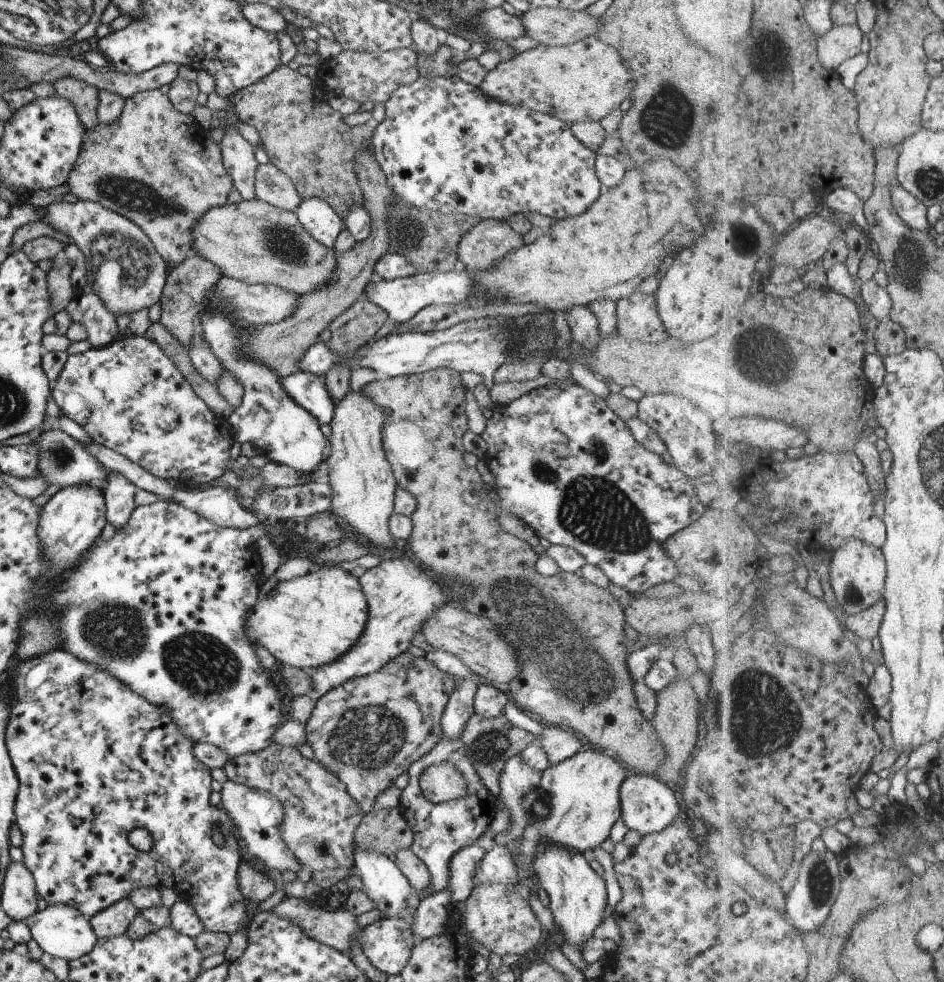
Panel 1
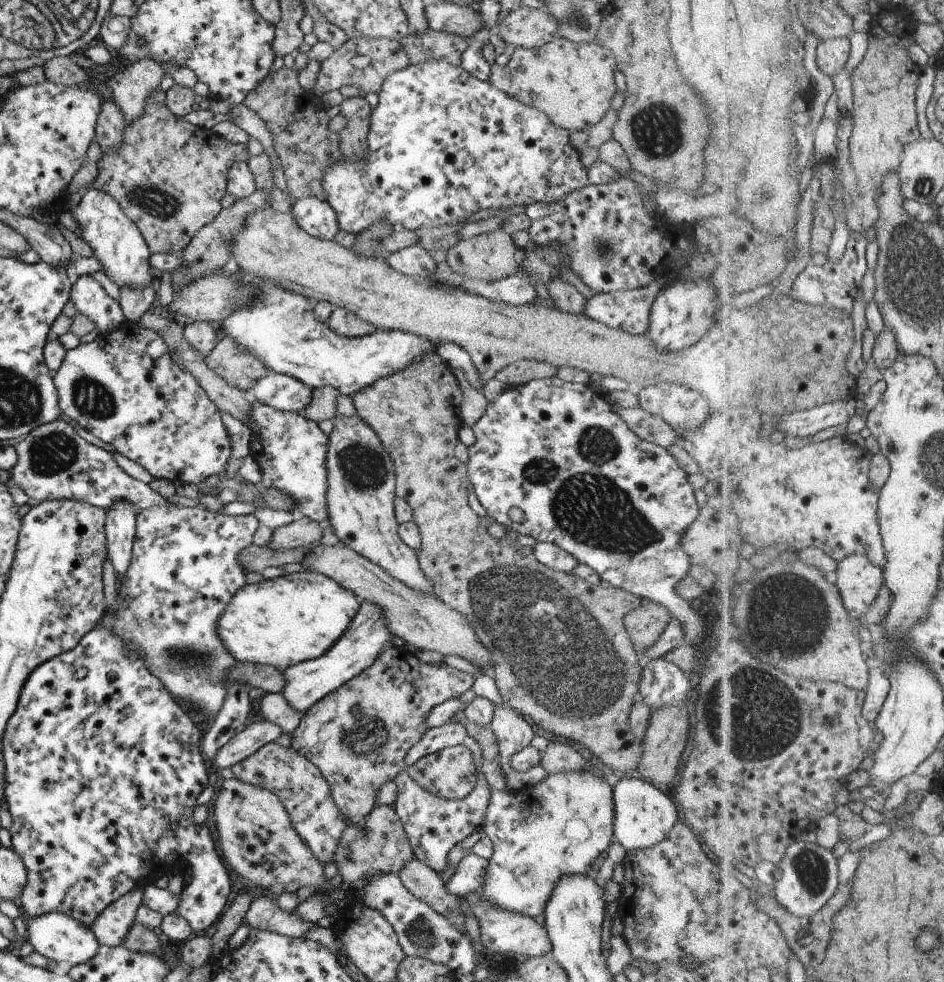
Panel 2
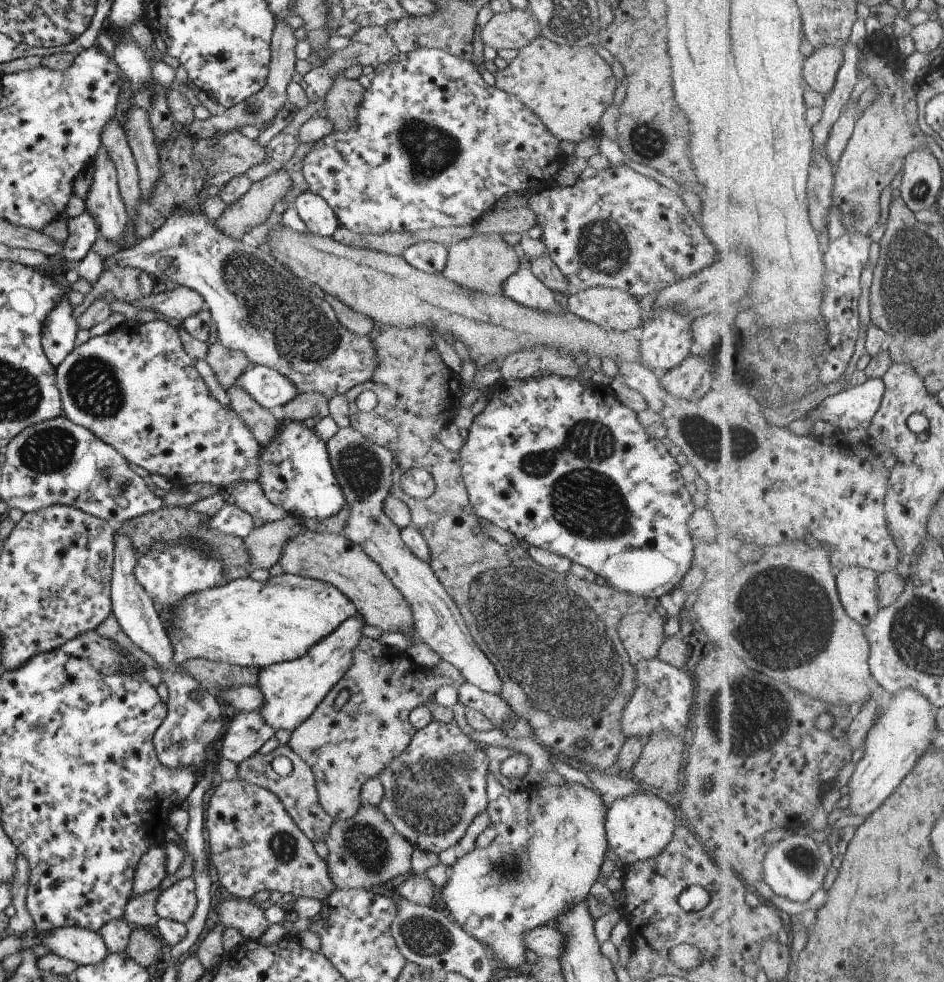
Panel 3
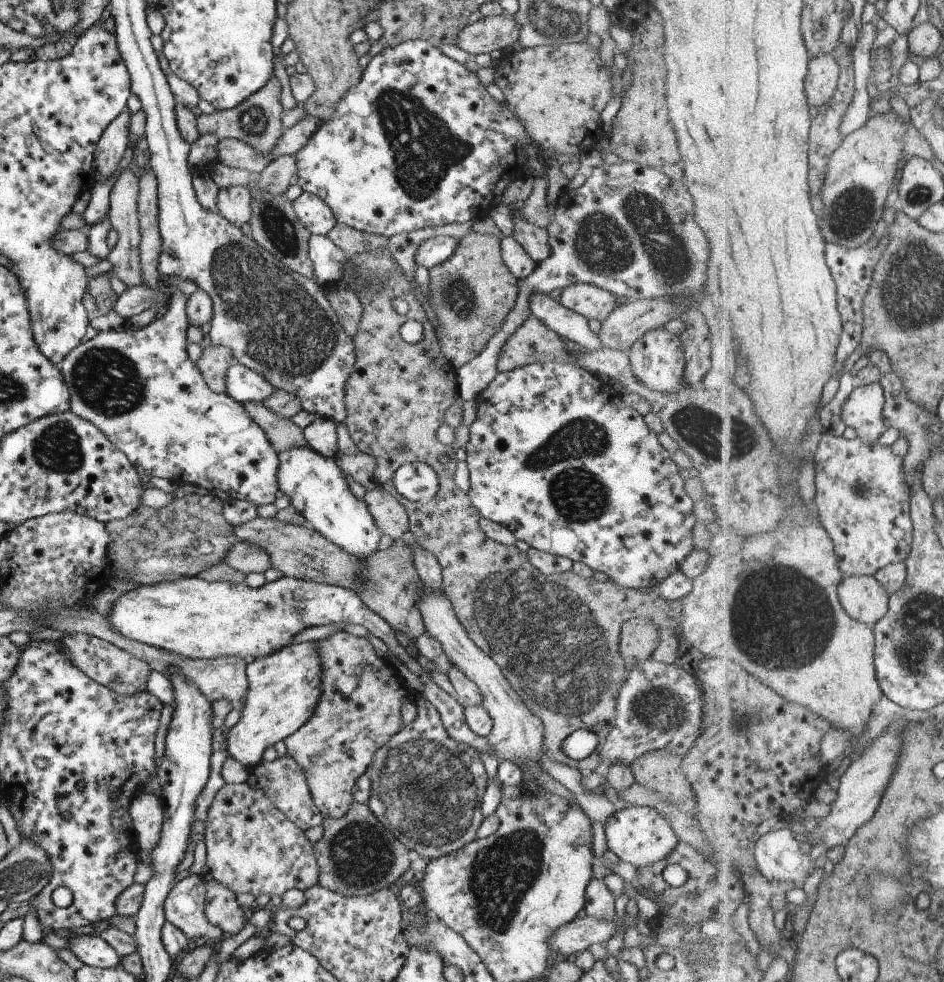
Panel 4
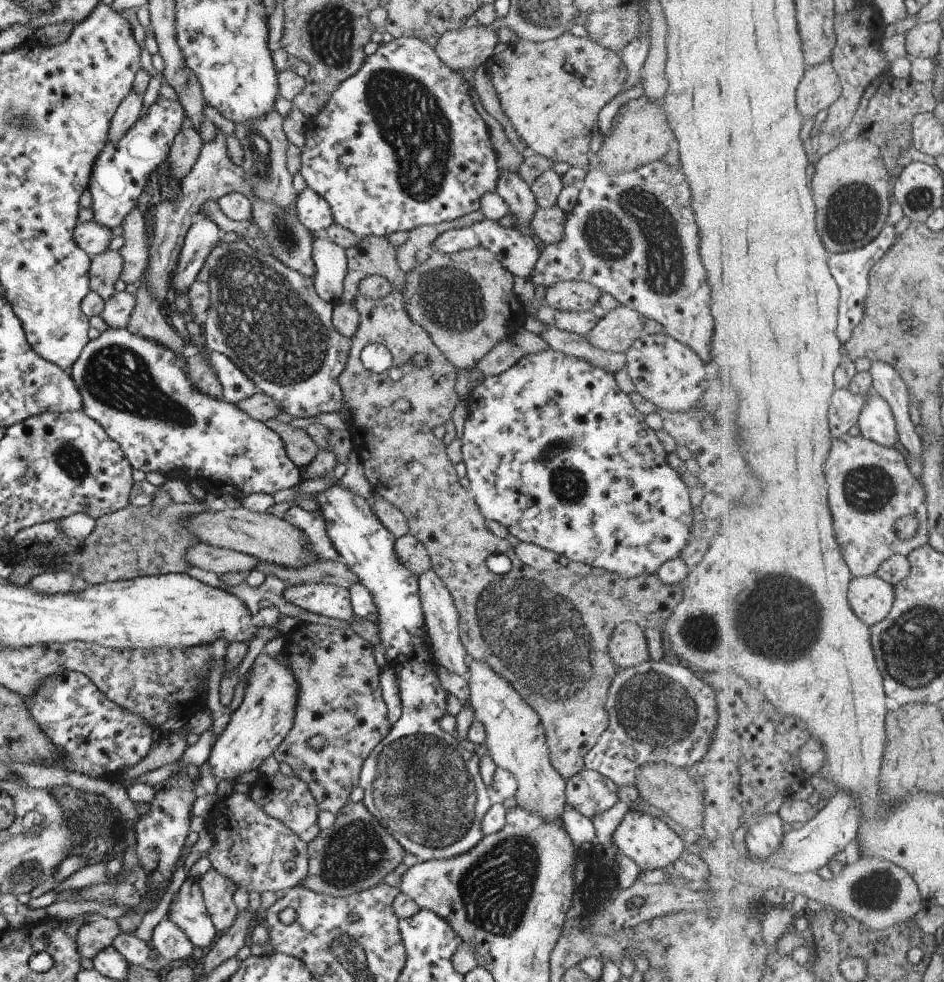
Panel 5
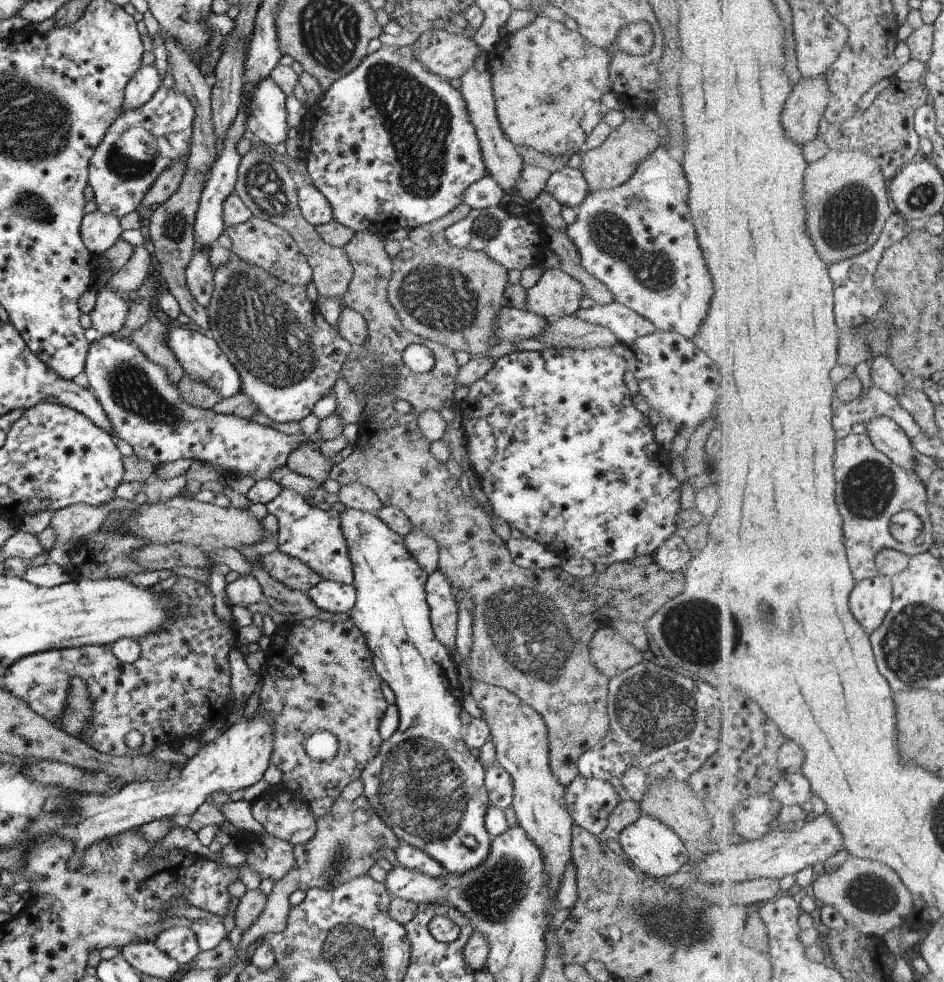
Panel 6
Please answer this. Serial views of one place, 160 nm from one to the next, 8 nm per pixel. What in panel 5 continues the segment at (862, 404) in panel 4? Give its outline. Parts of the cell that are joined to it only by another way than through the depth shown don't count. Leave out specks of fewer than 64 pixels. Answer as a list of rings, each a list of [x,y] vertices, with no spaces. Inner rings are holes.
[[[873,389],[860,410],[857,424],[861,435],[877,444],[893,448],[896,442],[900,442],[896,417],[889,402]]]

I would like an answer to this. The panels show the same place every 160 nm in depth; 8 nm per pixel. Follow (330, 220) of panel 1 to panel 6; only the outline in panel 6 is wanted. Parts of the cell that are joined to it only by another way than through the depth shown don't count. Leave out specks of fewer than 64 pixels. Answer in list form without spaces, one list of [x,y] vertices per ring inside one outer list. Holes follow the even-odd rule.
[[[303,185],[296,190],[301,216],[313,227],[326,224],[333,219],[327,200],[312,186]]]

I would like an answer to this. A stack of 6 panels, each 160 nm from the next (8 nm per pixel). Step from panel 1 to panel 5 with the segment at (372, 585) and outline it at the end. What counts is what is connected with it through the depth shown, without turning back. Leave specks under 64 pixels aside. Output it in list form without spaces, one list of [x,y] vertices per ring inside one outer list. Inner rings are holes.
[[[261,652],[251,668],[245,686],[243,701],[239,708],[231,714],[227,726],[217,737],[208,760],[212,777],[216,783],[225,780],[232,783],[245,772],[253,772],[268,758],[272,757],[275,748],[285,738],[293,725],[293,710],[297,704],[297,682],[291,676],[289,664],[283,655],[271,658]]]

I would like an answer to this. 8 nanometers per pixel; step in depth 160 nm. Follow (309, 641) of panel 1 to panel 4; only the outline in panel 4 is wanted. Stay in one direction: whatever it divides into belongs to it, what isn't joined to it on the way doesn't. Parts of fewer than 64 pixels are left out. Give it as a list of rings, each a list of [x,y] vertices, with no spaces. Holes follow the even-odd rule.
[[[282,576],[274,581],[263,583],[259,588],[248,587],[244,582],[235,584],[232,582],[205,582],[197,577],[184,577],[181,580],[152,585],[143,585],[127,592],[113,602],[111,614],[106,619],[125,638],[141,641],[146,645],[157,647],[168,653],[179,655],[185,659],[216,659],[217,657],[237,657],[245,664],[252,660],[267,655],[272,655],[285,645],[291,644],[293,635],[309,628],[322,624],[357,624],[364,626],[369,633],[377,636],[388,648],[389,656],[397,658],[409,672],[418,676],[425,685],[421,692],[424,700],[438,712],[441,724],[446,733],[453,741],[471,747],[479,753],[493,755],[493,749],[488,745],[486,737],[473,734],[464,719],[462,706],[450,695],[431,682],[429,676],[419,666],[419,663],[399,644],[395,638],[392,628],[372,610],[365,606],[361,599],[353,591],[338,586],[326,585],[325,583],[314,583],[289,576]]]

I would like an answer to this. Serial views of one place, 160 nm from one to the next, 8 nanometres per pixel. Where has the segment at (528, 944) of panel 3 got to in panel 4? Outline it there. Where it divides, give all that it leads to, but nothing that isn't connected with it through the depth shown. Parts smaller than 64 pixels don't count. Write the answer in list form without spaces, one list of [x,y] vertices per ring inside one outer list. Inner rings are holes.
[[[587,915],[575,917],[549,935],[548,947],[572,959],[591,944],[604,944],[615,932],[615,920],[605,922]]]

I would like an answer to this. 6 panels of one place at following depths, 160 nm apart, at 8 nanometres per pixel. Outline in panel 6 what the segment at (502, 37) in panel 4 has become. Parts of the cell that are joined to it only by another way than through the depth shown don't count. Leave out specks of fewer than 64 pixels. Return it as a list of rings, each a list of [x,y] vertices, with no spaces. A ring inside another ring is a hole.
[[[443,29],[421,32],[410,47],[413,56],[421,66],[425,66],[425,70],[446,81],[460,78],[482,53],[472,38],[451,34]]]

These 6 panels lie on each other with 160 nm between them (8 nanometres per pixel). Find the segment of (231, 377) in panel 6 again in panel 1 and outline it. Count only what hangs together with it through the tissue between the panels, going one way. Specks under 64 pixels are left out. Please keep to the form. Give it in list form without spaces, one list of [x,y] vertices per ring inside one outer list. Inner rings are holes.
[[[297,371],[281,377],[281,386],[298,405],[301,405],[319,424],[329,424],[334,411],[332,396],[327,392],[320,376]]]

